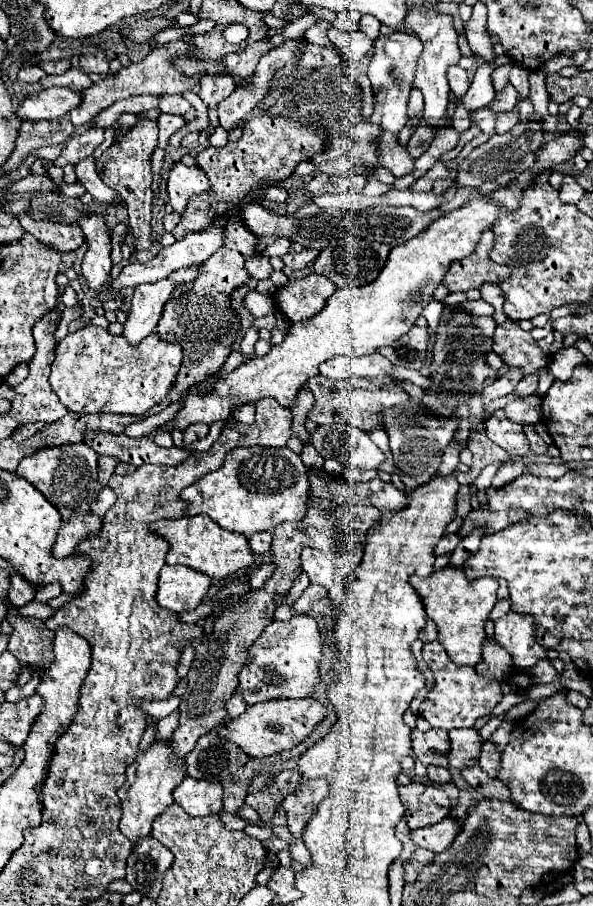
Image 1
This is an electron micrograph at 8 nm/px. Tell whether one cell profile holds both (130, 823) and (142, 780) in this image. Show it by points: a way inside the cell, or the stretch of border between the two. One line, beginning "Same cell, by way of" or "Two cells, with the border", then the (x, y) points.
Same cell, by way of (127, 814)

